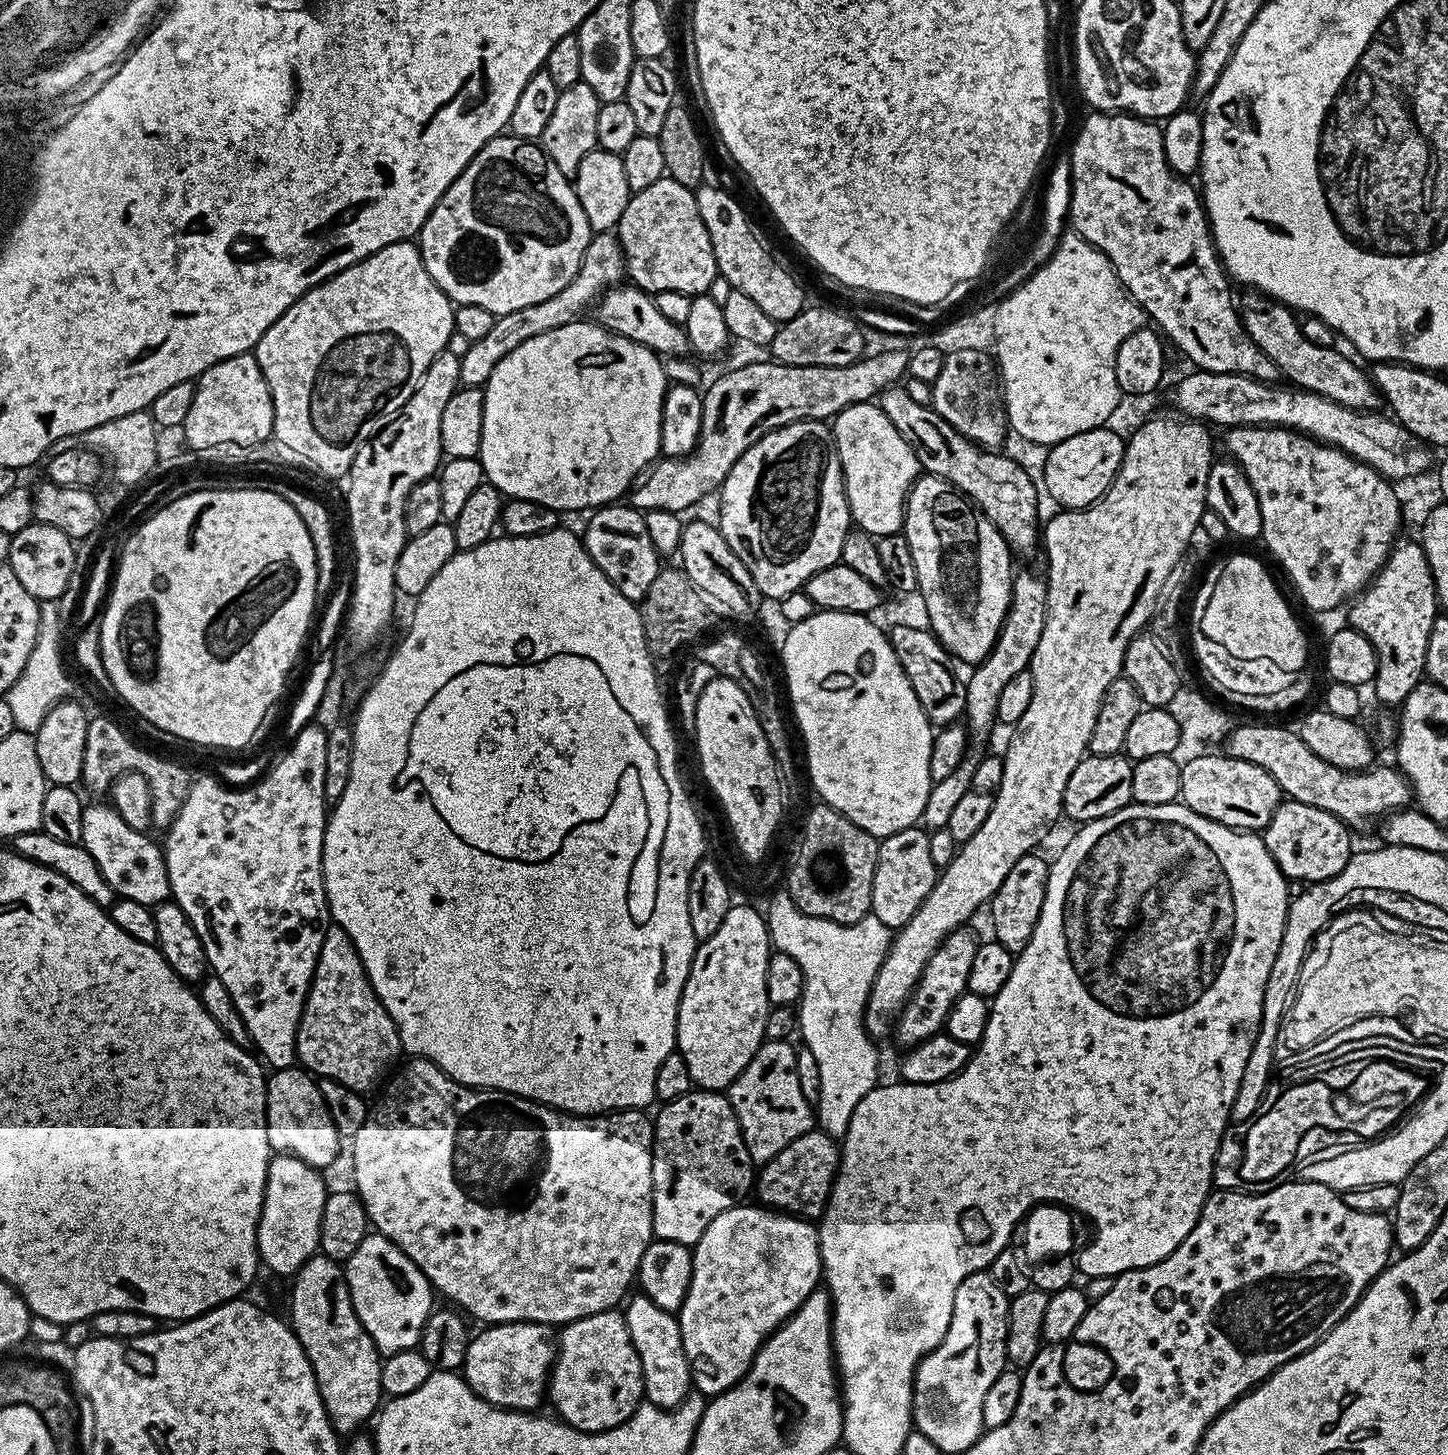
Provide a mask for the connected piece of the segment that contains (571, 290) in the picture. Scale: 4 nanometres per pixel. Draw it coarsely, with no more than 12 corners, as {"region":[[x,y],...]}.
{"region":[[615,231],[595,233],[578,274],[546,302],[497,316],[460,357],[479,388],[510,350],[573,324],[625,279]]}

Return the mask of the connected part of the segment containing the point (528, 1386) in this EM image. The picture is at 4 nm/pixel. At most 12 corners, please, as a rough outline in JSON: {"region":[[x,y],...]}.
{"region":[[494,1324],[468,1341],[462,1375],[513,1412],[545,1403],[553,1325]]}

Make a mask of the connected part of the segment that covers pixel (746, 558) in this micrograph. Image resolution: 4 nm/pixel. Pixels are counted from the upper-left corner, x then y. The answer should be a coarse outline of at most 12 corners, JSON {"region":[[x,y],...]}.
{"region":[[822,420],[766,434],[719,489],[761,597],[841,559],[853,527]]}

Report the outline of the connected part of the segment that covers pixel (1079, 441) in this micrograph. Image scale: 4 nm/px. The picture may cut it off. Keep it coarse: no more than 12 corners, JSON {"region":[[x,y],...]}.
{"region":[[1105,426],[1047,449],[1042,488],[1088,508],[1112,484],[1126,440]]}

